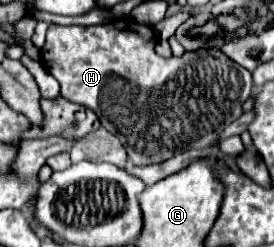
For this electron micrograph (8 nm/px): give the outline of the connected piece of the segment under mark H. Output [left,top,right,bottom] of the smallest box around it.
[40,18,252,166]

